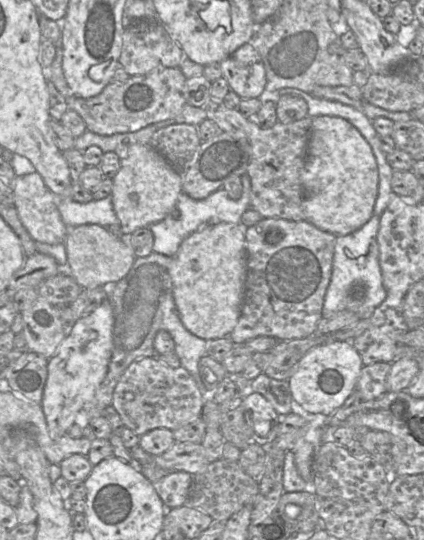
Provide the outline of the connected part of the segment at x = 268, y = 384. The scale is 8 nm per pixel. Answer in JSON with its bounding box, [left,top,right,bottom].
[245,373,293,415]

